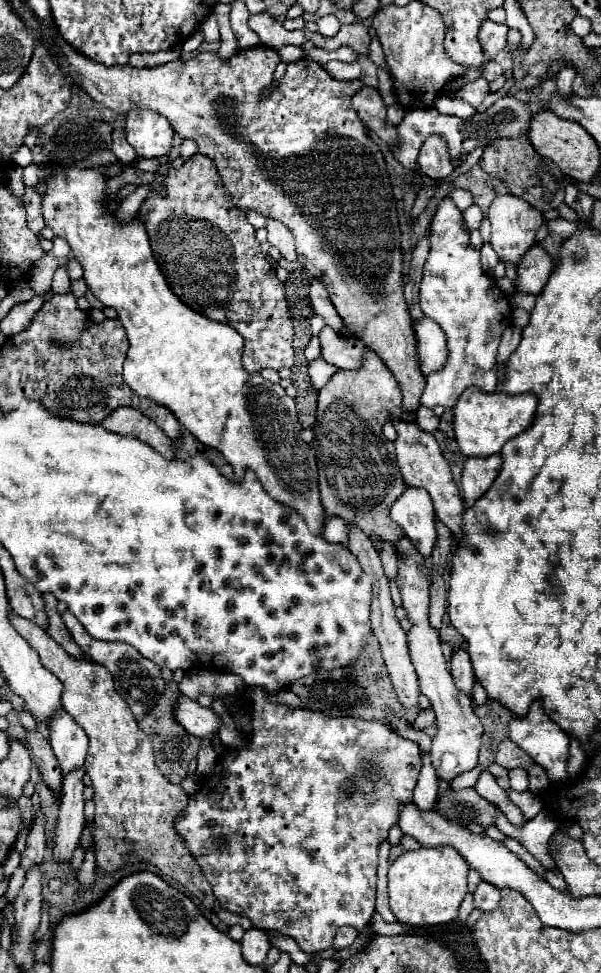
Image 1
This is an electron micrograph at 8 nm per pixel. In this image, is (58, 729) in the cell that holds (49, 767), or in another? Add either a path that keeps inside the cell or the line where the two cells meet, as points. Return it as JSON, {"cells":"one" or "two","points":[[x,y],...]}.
{"cells":"two","points":[[48,738],[48,741],[50,741],[51,748],[53,749],[53,752],[55,753],[57,760],[59,761],[59,766],[63,777]]}

